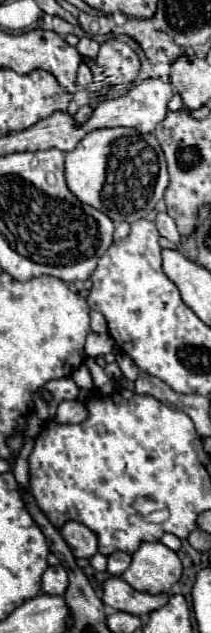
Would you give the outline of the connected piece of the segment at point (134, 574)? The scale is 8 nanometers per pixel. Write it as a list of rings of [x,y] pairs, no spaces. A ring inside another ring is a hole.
[[[141,543],[131,555],[129,569],[121,575],[133,589],[147,593],[169,593],[181,577],[181,561],[163,543]]]

